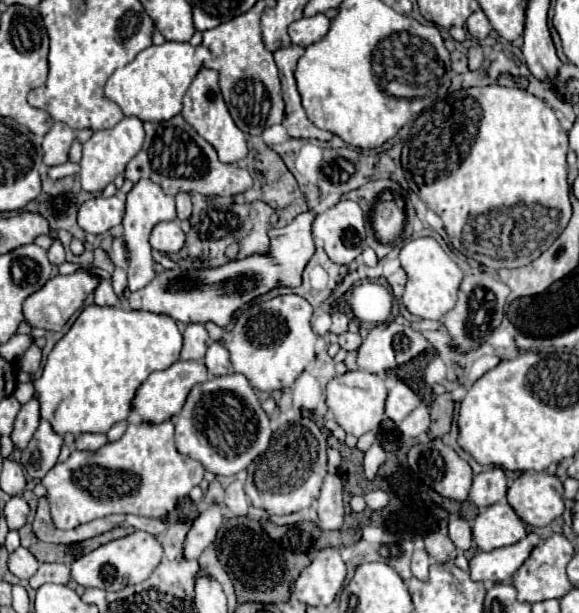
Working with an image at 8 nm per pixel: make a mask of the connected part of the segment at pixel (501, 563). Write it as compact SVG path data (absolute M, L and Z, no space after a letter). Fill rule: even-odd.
M529 532L521 542L491 552L479 552L469 560L471 578L486 585L509 580L541 540L543 538L537 532Z

